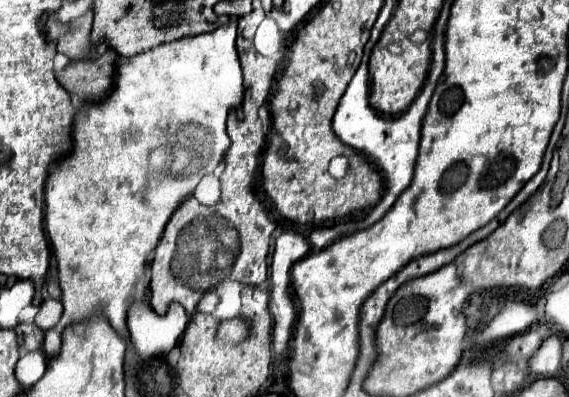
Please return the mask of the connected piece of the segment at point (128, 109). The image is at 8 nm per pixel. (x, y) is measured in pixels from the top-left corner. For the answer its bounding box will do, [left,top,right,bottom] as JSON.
[44,24,244,356]

